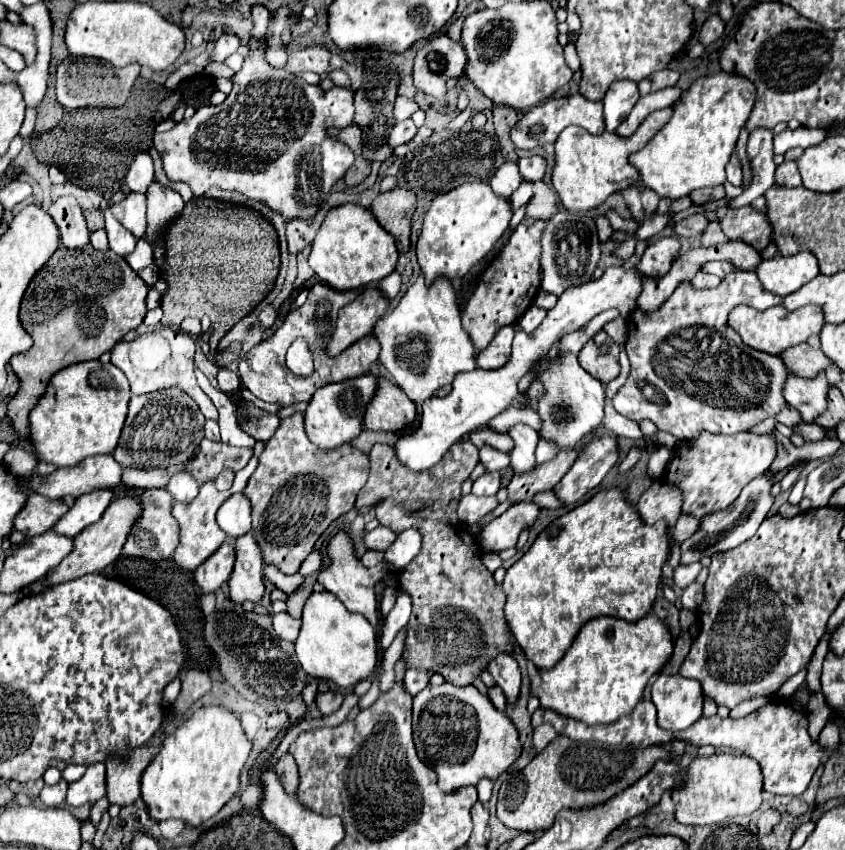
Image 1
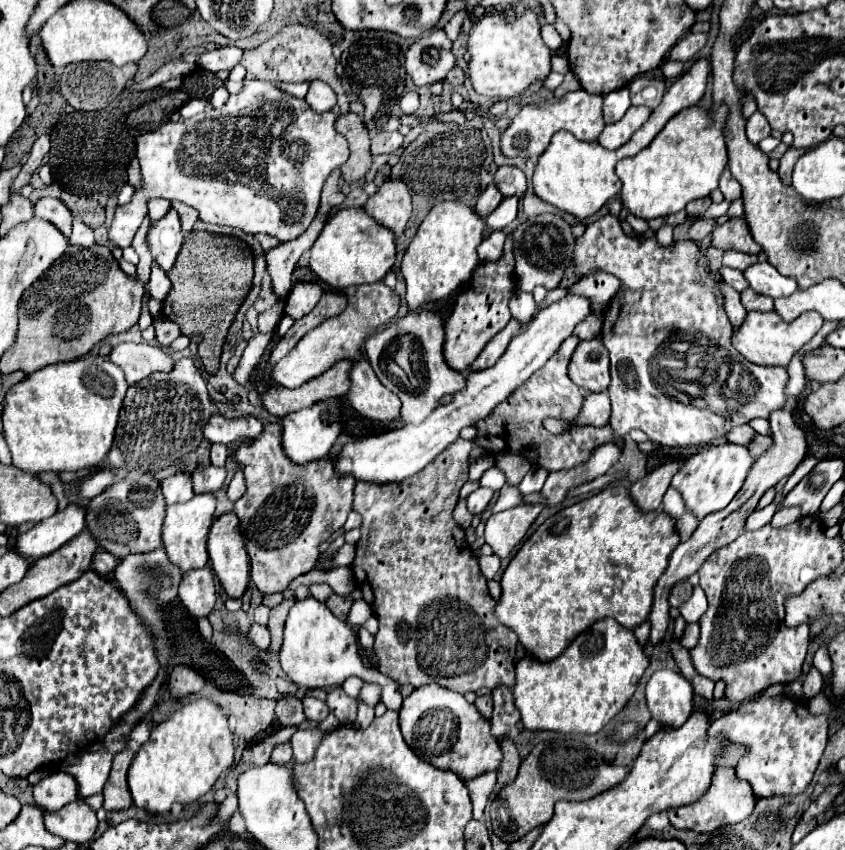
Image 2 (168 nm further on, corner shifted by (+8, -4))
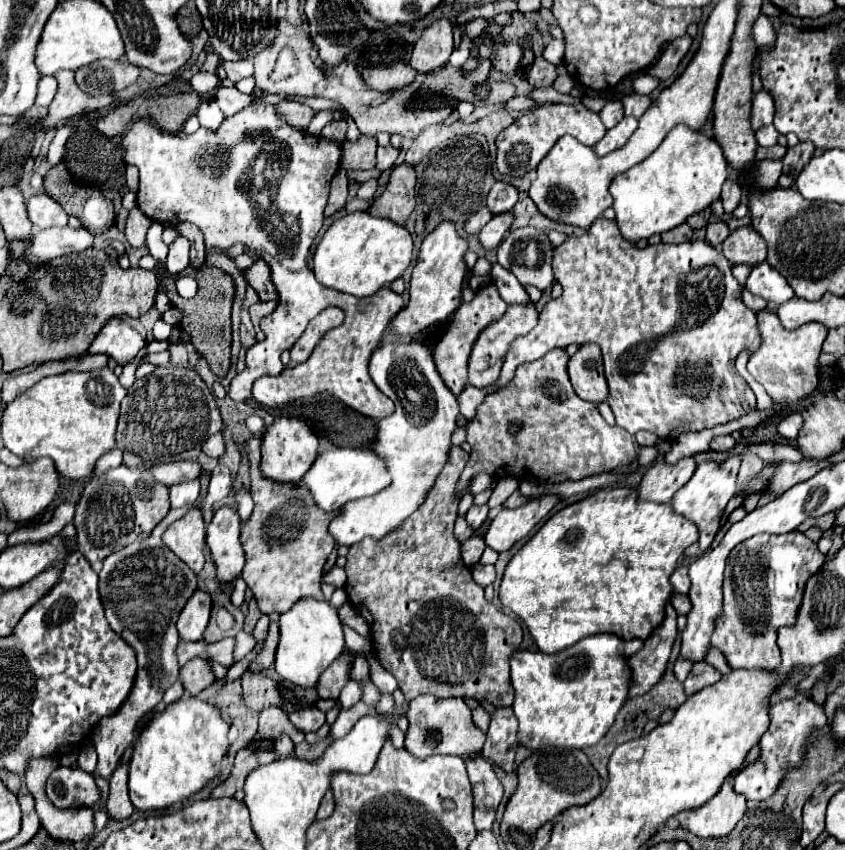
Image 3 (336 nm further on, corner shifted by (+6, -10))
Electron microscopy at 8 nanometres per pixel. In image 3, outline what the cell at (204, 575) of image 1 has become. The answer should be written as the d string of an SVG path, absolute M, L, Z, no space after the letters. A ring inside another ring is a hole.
M196 590L190 600L186 602L186 606L180 612L180 618L176 622L180 638L182 640L202 640L202 634L206 630L208 618L210 618L210 610L212 610L212 598L208 592L204 590Z

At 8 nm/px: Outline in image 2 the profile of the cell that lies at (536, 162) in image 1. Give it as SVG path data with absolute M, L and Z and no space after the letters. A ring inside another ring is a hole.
M500 166L494 174L494 184L502 196L522 196L526 192L526 176L514 166Z

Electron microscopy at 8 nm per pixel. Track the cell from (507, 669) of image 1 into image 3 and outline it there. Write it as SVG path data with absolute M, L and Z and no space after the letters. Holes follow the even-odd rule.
M496 708L496 712L492 714L490 730L486 734L482 756L490 758L506 772L512 772L514 766L514 754L518 748L516 730L518 730L518 720L514 718L512 708Z

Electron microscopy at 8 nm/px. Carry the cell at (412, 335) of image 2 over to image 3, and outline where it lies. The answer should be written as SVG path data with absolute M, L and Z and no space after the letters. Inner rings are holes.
M422 342L386 344L372 352L368 368L374 384L396 404L396 412L378 422L378 444L372 446L382 458L386 458L392 484L370 498L348 502L342 516L334 518L330 534L336 544L346 546L360 542L364 536L386 536L420 506L428 488L434 484L438 470L442 470L446 462L446 452L452 446L450 436L460 412L458 398L442 382L436 370L432 350Z

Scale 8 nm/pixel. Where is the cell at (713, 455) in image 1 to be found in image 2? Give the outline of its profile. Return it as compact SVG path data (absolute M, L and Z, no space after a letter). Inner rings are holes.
M722 444L716 448L700 450L692 458L684 462L680 472L672 478L672 488L676 488L686 504L686 508L702 520L706 514L712 514L716 510L722 510L742 488L750 468L754 464L754 458L746 450L746 446L738 444Z

